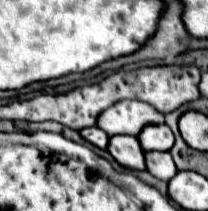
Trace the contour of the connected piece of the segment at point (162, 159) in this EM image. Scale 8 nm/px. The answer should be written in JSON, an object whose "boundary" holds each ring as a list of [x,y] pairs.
{"boundary":[[[154,150],[154,152],[146,152],[144,158],[146,158],[146,170],[158,180],[168,182],[178,172],[174,162],[172,162],[170,152],[156,152]]]}

